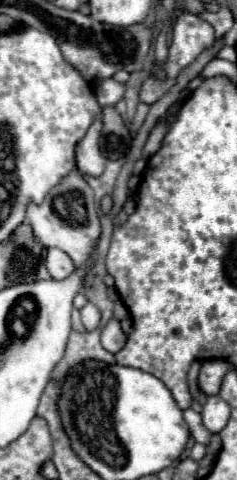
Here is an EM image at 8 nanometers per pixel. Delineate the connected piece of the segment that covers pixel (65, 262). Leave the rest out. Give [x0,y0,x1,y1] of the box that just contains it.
[46,248,74,280]

